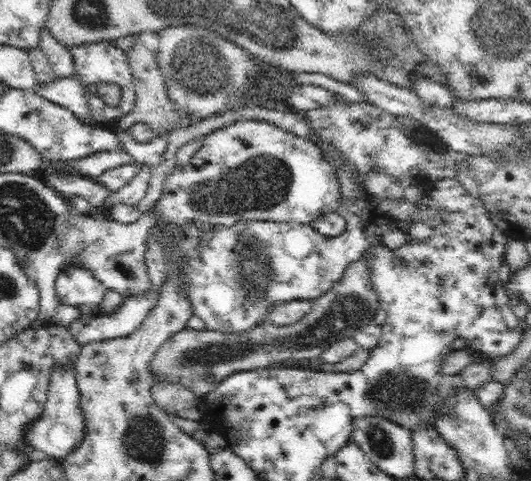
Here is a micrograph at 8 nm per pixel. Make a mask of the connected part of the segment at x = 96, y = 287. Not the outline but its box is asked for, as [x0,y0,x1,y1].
[55,264,106,307]

